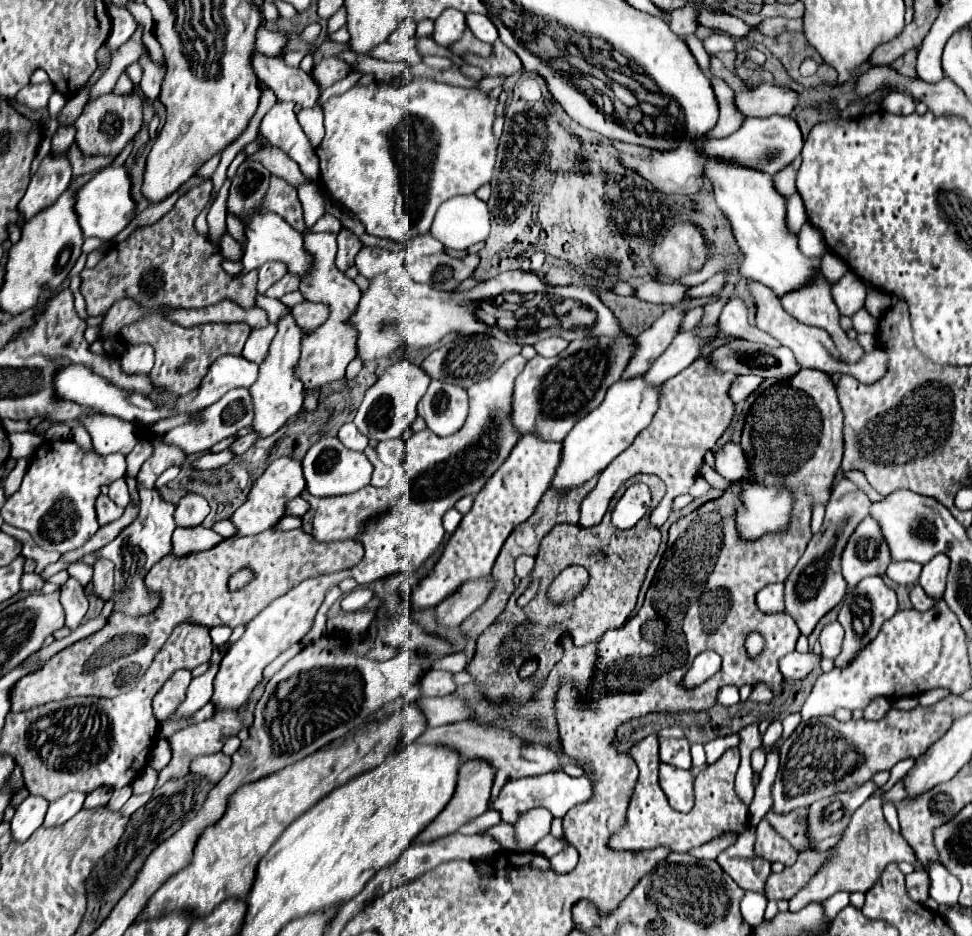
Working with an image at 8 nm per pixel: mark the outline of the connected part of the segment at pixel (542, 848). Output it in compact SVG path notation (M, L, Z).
M548 834L548 836L544 836L544 838L536 844L536 850L538 850L542 856L552 858L554 854L562 852L566 846L568 846L568 840L558 840L558 838L554 838L552 834Z

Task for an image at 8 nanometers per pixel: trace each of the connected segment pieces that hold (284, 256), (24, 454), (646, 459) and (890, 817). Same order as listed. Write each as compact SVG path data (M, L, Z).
M256 212L254 220L246 228L246 236L248 236L248 244L246 244L246 252L242 256L244 269L239 275L234 277L243 276L246 272L250 272L252 268L260 268L268 260L284 262L286 268L288 268L288 272L294 274L294 276L298 276L300 280L310 272L310 268L312 268L312 256L308 256L308 252L304 252L302 234L296 232L294 228L290 228L280 216L276 216L272 212Z
M16 432L16 434L10 434L8 436L10 442L12 442L12 450L10 450L10 456L14 460L20 460L20 458L28 458L34 456L36 448L40 446L40 436L36 434L30 434L30 432Z
M708 356L698 358L694 364L690 364L686 370L682 370L678 376L670 378L664 382L664 390L660 396L660 408L652 420L652 424L642 430L634 444L616 456L608 468L600 474L600 480L596 488L582 500L580 506L580 520L578 526L590 528L596 526L606 510L608 502L616 494L616 490L632 476L636 474L654 474L662 478L666 484L668 492L658 504L658 508L652 512L650 520L656 526L662 526L670 512L672 512L672 502L676 496L688 494L694 480L702 476L702 466L704 466L704 456L710 452L716 442L722 438L722 434L728 430L732 416L734 416L734 402L728 396L730 384L736 380L738 374L734 372L718 372L710 368Z
M891 801L888 805L883 805L882 809L883 809L883 814L887 823L891 826L891 828L894 831L900 832L900 825L898 822L895 802Z

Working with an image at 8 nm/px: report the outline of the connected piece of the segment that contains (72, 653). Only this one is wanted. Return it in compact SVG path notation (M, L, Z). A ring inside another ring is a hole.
M268 530L256 536L238 536L238 538L230 538L220 542L218 546L204 550L204 552L196 552L196 554L188 554L188 556L166 556L162 562L158 562L146 576L146 586L152 592L162 592L162 606L150 614L150 616L142 616L142 618L130 618L130 616L122 616L120 612L114 612L108 620L108 624L98 630L96 634L64 648L62 652L54 654L44 668L40 668L34 674L24 676L12 690L12 710L14 712L24 712L30 708L36 708L40 704L46 702L54 702L54 700L64 700L70 696L96 696L96 698L114 698L118 694L130 692L136 682L144 676L146 668L150 666L152 658L156 656L156 652L162 648L162 644L168 640L170 632L182 624L182 622L194 622L194 624L206 624L208 628L214 626L242 626L248 624L254 616L258 616L272 600L276 600L278 596L286 594L290 588L294 588L296 584L300 584L306 578L312 576L320 576L320 574L330 574L330 572L338 572L338 570L346 570L352 568L354 564L358 564L362 560L364 548L362 544L358 544L356 540L338 540L338 542L318 542L314 540L310 534L302 532L302 530L290 530L290 532L282 532L282 530ZM242 568L252 568L254 578L240 590L230 590L228 588L228 580L232 574L236 574ZM222 610L230 610L234 616L230 620L222 618Z

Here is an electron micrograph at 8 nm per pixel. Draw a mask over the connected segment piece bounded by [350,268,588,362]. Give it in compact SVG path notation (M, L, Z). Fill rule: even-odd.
M400 268L398 272L384 272L384 274L370 280L370 286L362 294L362 300L360 300L356 314L350 318L350 324L358 330L358 354L362 356L364 362L370 362L370 360L378 360L382 356L388 356L390 352L398 350L400 346L420 348L420 346L436 344L450 332L492 334L494 338L498 338L502 342L518 342L518 344L534 344L534 342L548 338L552 334L558 334L558 336L566 338L568 342L588 336L588 332L578 332L578 330L542 330L542 332L526 334L524 338L518 338L516 334L508 334L506 330L494 326L494 322L482 320L478 312L454 310L454 308L482 308L482 304L486 304L486 302L494 304L494 298L498 294L504 294L504 292L514 292L514 290L518 290L522 294L524 294L524 290L536 292L536 284L540 286L538 292L544 292L544 284L540 280L536 280L534 274L504 272L498 278L492 278L488 282L474 286L472 290L454 294L454 292L440 292L440 290L430 288L428 284L418 284L418 282L410 280L410 276L406 274L404 268ZM498 282L502 282L502 290L498 290ZM524 284L528 284L528 286L524 288Z

